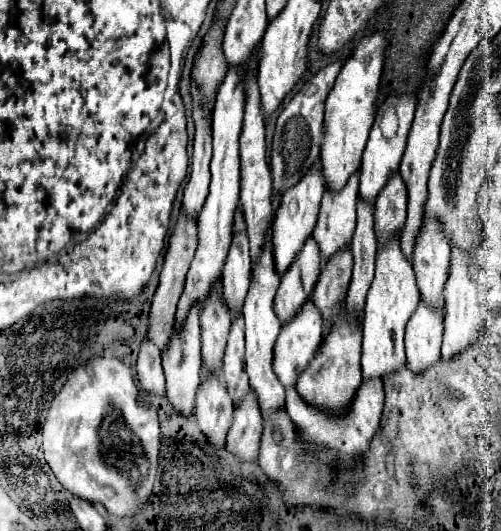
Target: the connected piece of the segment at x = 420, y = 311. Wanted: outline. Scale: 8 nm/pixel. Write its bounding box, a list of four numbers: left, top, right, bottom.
[405,300,445,372]

